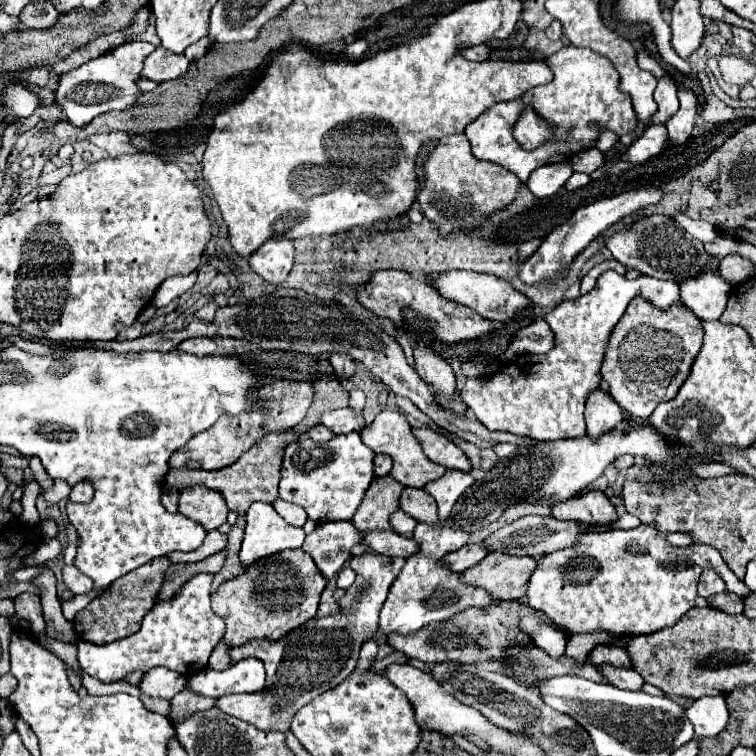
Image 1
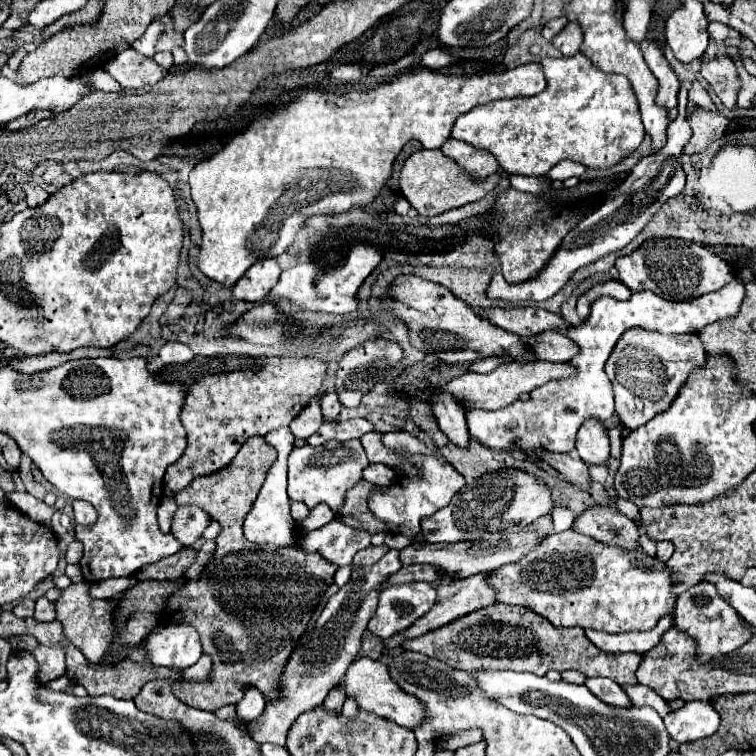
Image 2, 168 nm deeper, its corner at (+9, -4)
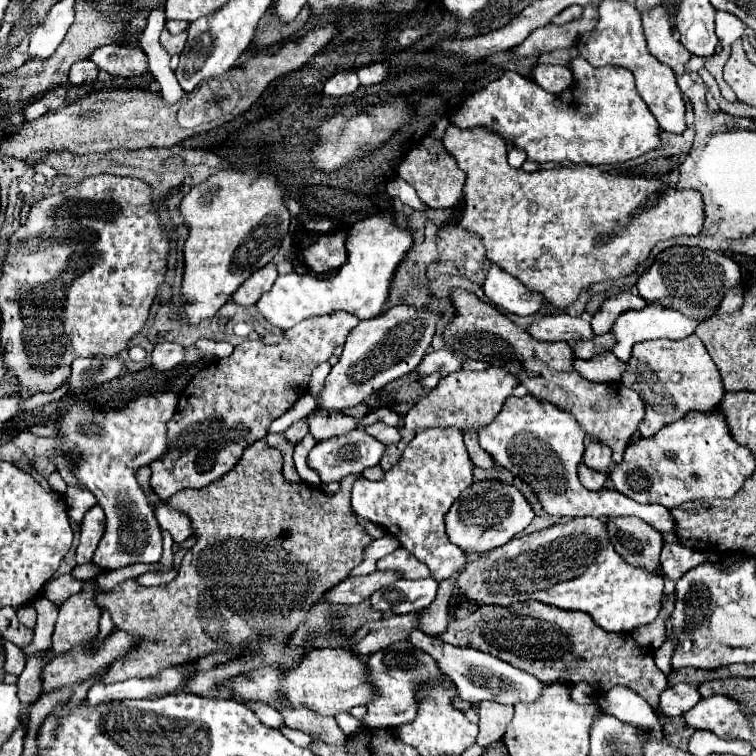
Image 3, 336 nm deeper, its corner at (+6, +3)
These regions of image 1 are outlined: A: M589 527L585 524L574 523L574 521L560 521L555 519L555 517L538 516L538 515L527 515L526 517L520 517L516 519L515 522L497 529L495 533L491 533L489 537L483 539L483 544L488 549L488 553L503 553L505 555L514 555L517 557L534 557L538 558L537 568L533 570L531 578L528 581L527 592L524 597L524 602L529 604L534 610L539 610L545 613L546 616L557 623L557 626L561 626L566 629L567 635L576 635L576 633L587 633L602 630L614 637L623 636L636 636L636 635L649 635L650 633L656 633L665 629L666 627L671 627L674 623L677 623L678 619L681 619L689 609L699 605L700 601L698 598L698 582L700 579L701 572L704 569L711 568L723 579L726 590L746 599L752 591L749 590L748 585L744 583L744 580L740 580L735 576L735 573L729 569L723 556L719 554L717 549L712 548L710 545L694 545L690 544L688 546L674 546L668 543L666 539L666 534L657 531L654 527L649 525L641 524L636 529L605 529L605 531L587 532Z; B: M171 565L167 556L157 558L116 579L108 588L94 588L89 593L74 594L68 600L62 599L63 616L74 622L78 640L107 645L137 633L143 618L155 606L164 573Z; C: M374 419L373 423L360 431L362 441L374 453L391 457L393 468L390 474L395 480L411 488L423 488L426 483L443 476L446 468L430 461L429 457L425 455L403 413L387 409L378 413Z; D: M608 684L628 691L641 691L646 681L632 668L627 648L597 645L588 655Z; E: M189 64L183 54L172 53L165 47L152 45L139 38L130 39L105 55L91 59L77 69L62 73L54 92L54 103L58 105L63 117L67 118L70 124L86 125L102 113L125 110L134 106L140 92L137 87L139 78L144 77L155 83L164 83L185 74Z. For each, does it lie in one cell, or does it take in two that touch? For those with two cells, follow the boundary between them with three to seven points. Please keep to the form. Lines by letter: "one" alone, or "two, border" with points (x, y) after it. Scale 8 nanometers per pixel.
A: two, border (586, 532), (565, 548), (549, 552), (538, 558)
B: two, border (106, 589), (93, 598), (73, 620)
C: one
D: two, border (598, 668), (603, 664), (631, 668)
E: two, border (156, 46), (142, 61), (140, 71), (142, 76)

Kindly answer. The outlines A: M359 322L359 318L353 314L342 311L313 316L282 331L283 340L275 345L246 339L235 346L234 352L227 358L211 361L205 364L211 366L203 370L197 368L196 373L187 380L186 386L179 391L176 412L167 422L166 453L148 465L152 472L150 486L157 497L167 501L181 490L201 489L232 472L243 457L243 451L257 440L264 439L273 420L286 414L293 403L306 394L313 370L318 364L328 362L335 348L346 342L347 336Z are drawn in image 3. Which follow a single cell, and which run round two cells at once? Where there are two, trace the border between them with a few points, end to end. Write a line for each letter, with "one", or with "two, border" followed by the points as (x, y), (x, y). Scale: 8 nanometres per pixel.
A: one

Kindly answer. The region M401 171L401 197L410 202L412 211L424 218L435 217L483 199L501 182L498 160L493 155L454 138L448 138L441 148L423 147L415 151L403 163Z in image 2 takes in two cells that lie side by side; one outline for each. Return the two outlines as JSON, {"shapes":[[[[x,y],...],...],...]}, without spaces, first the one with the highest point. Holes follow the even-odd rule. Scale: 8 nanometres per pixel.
{"shapes":[[[[448,138],[442,145],[442,151],[475,178],[484,178],[499,172],[498,160],[488,152],[476,149],[464,141]]],[[[423,147],[415,151],[403,163],[401,171],[399,177],[401,197],[410,202],[412,211],[423,215],[424,218],[435,217],[451,209],[483,199],[501,182],[499,172],[484,178],[475,178],[461,168],[456,160],[444,154],[442,148],[426,149]]]]}

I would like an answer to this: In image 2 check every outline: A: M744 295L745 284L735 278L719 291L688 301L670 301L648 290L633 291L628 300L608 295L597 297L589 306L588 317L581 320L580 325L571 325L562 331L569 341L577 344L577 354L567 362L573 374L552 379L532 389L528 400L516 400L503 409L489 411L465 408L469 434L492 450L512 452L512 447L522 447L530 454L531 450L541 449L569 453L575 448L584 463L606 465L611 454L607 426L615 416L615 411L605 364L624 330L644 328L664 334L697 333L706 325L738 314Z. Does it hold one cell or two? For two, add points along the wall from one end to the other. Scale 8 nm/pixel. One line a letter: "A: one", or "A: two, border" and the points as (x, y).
A: two, border (607, 423), (596, 416), (590, 416), (576, 431), (575, 447)

